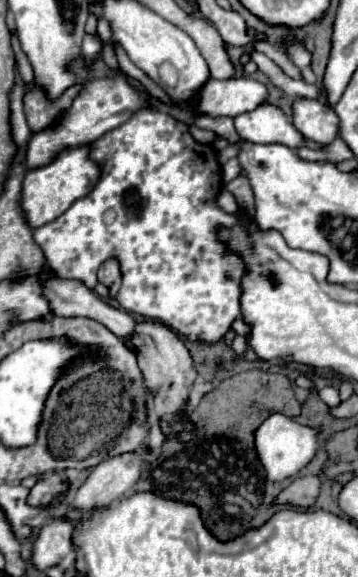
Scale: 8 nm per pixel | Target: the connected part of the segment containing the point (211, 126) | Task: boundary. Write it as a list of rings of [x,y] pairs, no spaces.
[[[198,116],[198,118],[196,118],[196,124],[198,124],[200,128],[208,128],[208,130],[212,130],[216,136],[226,138],[230,144],[232,144],[232,142],[236,142],[236,140],[240,140],[240,138],[238,138],[238,134],[236,134],[236,130],[234,130],[232,118],[228,118],[228,116],[224,116],[224,118]]]

